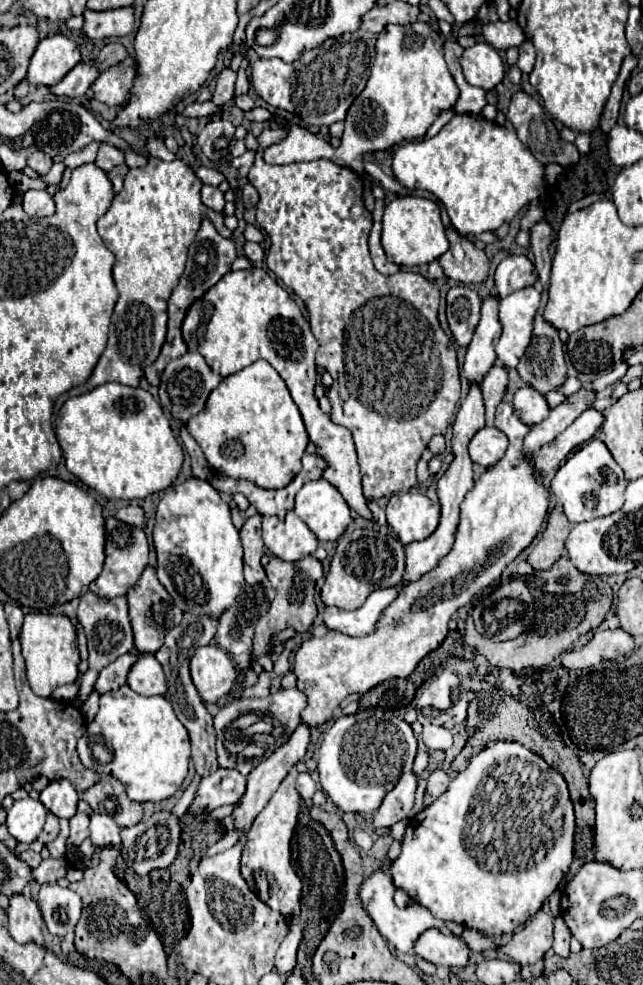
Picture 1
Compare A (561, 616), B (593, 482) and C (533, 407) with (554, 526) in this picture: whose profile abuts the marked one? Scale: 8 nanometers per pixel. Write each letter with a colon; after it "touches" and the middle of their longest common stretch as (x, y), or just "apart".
A: touches (552, 564)
B: touches (565, 513)
C: apart

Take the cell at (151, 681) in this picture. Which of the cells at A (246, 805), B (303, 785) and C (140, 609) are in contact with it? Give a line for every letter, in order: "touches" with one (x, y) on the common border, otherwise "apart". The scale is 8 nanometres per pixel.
A: apart
B: apart
C: touches (146, 652)

